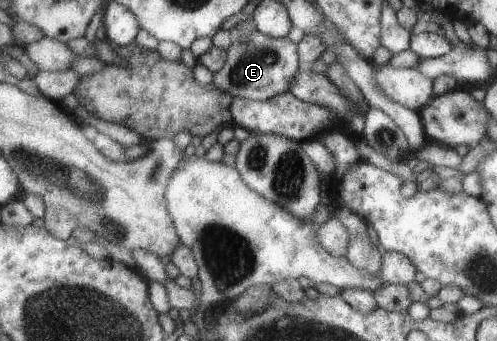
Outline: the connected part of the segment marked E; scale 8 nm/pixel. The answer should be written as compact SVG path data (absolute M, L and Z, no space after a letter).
M253 30L245 42L232 40L225 50L226 58L219 69L212 75L212 84L232 98L265 101L270 97L289 92L293 80L301 67L298 61L296 43L289 38L272 38Z

